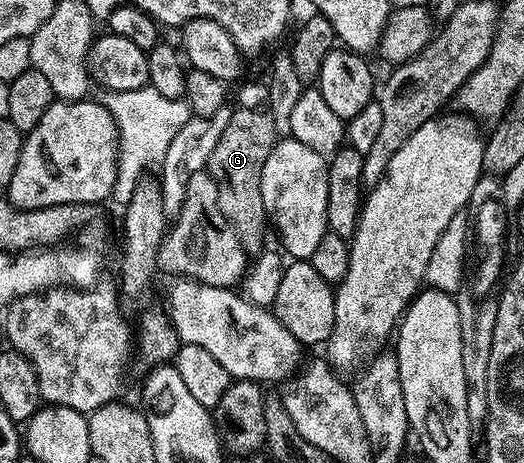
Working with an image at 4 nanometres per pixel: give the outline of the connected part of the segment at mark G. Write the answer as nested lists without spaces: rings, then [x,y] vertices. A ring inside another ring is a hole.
[[[238,108],[231,113],[225,132],[217,138],[216,148],[212,148],[208,173],[218,182],[220,212],[224,212],[224,220],[228,220],[243,250],[250,256],[259,255],[267,245],[268,217],[261,202],[261,172],[279,138],[272,116],[265,109]]]

